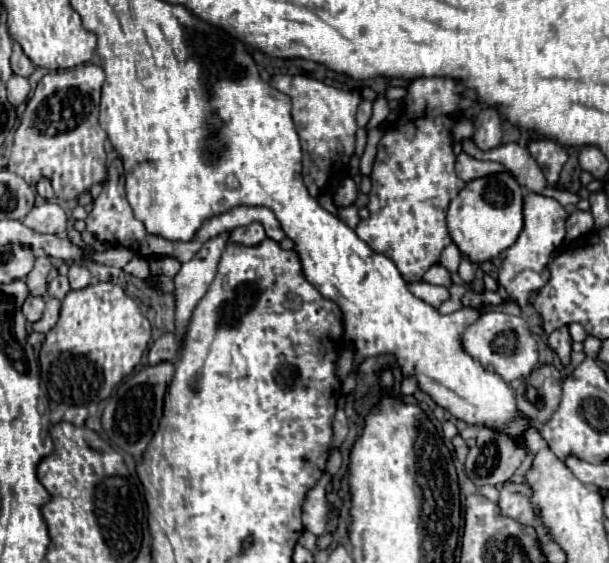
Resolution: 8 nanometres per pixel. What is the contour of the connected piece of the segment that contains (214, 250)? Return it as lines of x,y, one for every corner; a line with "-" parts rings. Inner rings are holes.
222,233
222,235
206,241
202,245
202,249
198,251
198,255
192,261
184,263
180,273
174,277
178,341
182,341
182,337
184,337
184,329
190,321
190,315
192,315
196,303
204,297
204,293
208,291
210,283
216,277
216,265
226,247
226,239
228,239
228,233

